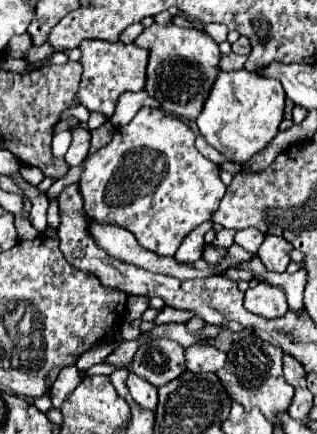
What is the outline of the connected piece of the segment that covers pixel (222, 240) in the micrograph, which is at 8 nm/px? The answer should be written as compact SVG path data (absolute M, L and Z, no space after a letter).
M220 230L220 232L216 232L216 238L212 240L212 244L214 244L214 246L230 248L230 244L234 242L234 234L236 234L236 232L232 232L232 230Z

